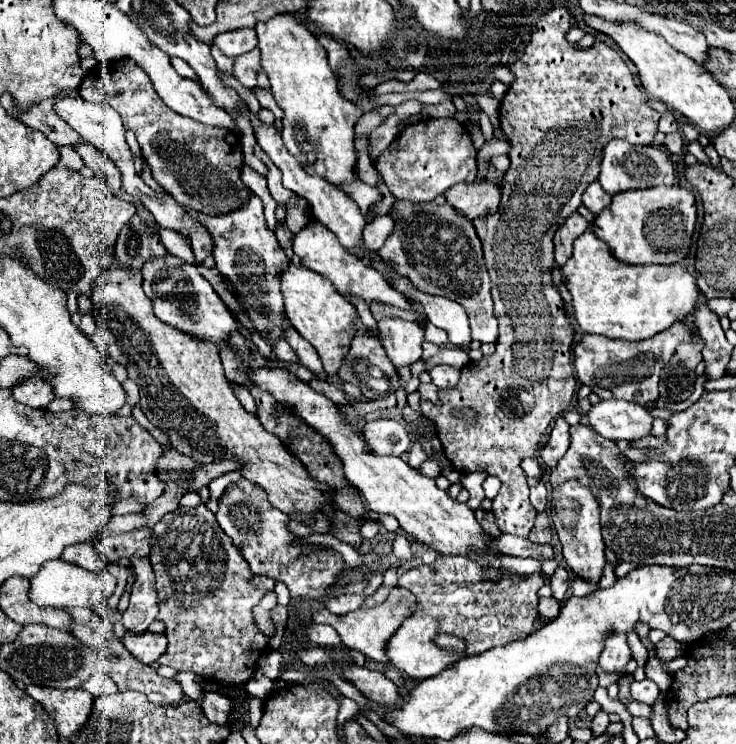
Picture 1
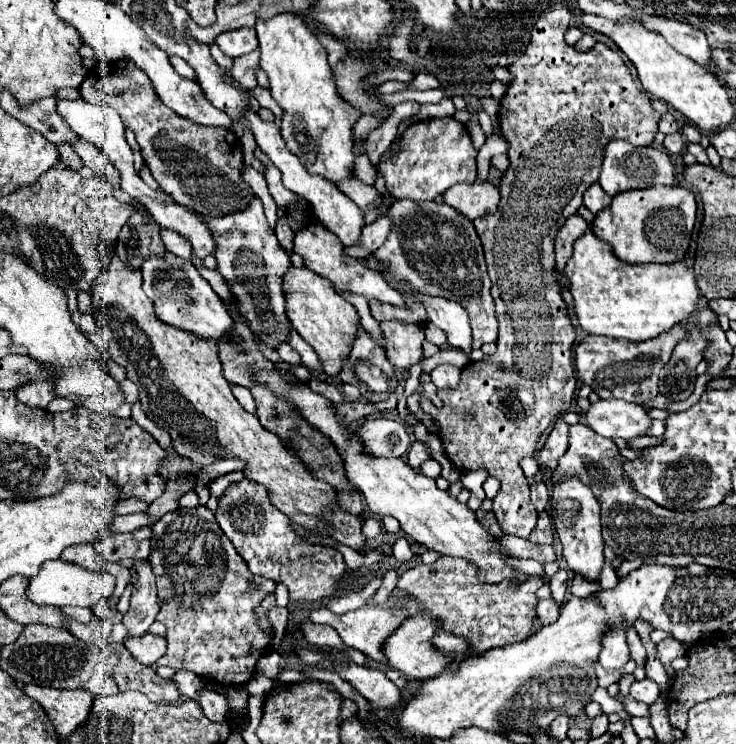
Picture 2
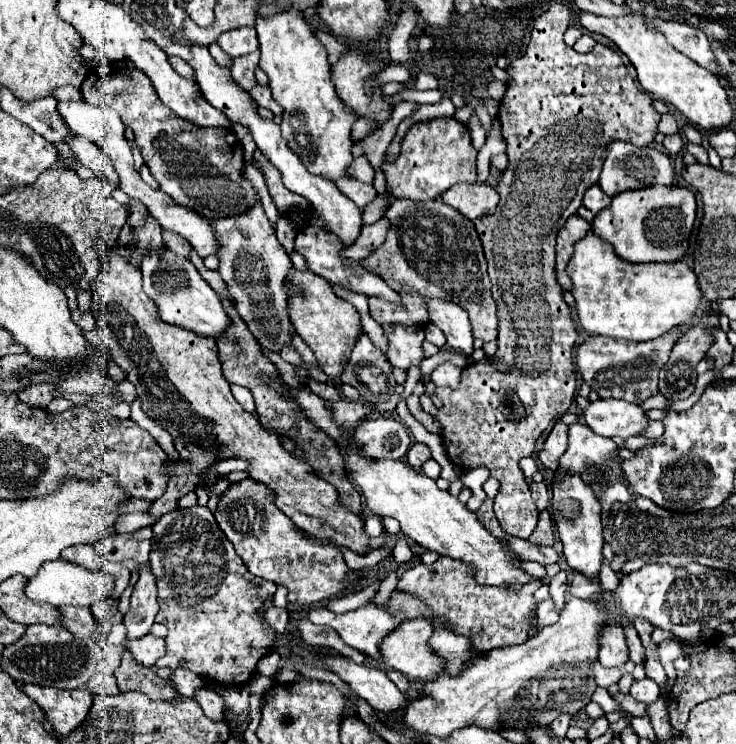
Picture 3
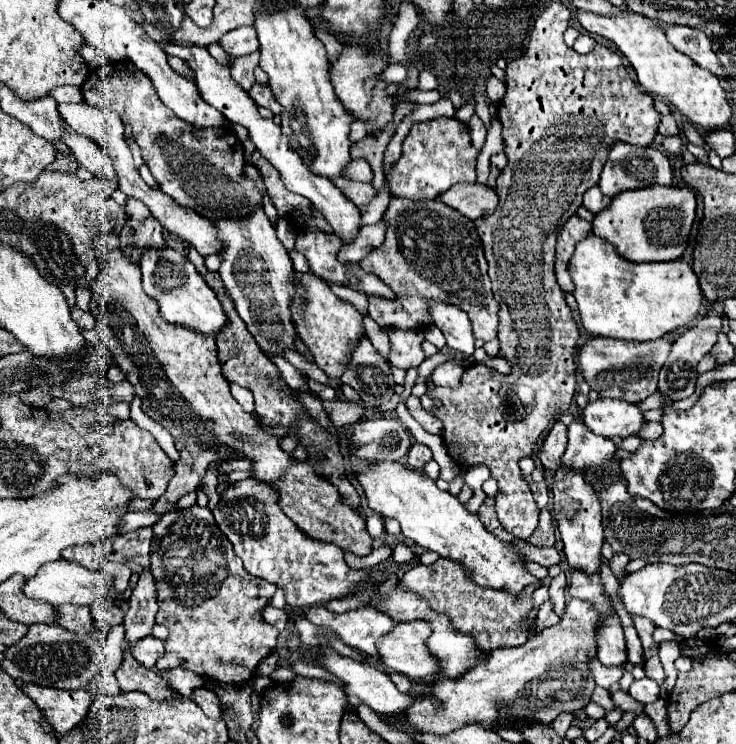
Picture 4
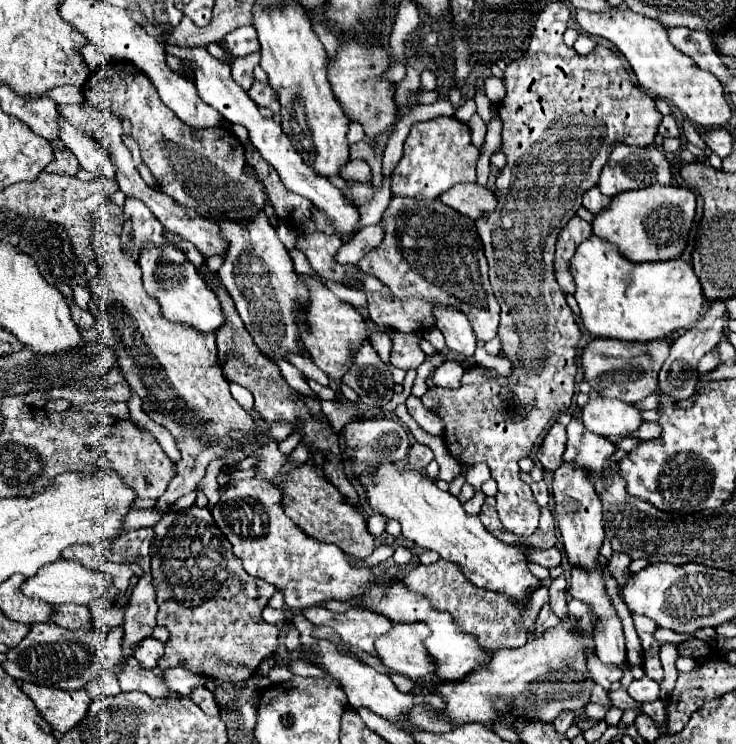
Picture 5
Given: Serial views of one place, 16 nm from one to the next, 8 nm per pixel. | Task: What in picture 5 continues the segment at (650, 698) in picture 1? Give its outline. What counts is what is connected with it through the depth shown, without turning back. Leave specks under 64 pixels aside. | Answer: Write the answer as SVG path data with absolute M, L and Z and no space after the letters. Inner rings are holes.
M642 678L642 680L634 680L630 686L628 686L628 694L636 700L636 702L654 702L658 700L660 696L660 688L658 688L658 682L650 680L650 678Z

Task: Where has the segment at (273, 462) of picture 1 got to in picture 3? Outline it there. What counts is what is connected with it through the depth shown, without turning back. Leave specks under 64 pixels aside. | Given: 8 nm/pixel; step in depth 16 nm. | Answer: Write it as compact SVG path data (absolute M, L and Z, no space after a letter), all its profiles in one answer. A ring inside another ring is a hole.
M100 240L98 242L98 250L102 256L108 258L108 262L102 266L98 278L92 284L92 314L98 318L98 322L102 326L110 328L110 342L108 342L108 350L112 354L112 360L126 370L126 378L130 382L136 384L138 388L138 396L142 402L142 410L146 412L148 418L152 418L156 424L160 424L164 430L170 432L170 436L174 438L174 448L180 454L180 458L188 460L192 466L190 468L178 468L176 476L168 482L166 492L154 500L154 504L150 506L148 514L152 514L156 520L160 516L164 516L166 512L172 512L178 508L178 500L188 494L190 490L196 488L198 484L198 476L200 472L210 466L216 458L240 458L246 460L248 466L248 478L266 484L272 492L272 500L276 500L276 506L290 516L290 520L294 524L298 524L300 528L304 528L308 534L318 536L318 538L330 538L340 546L348 546L350 550L358 552L358 554L366 554L368 552L368 544L370 538L364 534L364 518L358 514L352 514L350 510L342 508L338 502L338 492L332 484L316 478L312 474L312 468L296 458L294 454L286 452L282 448L282 442L276 434L270 434L268 430L262 428L262 424L258 422L258 418L254 414L248 414L238 400L232 396L230 392L230 384L226 382L224 374L222 374L222 364L218 360L218 346L212 338L202 338L196 336L194 332L188 332L184 328L176 328L172 324L166 324L160 320L160 316L156 314L156 304L152 300L148 300L148 296L142 290L142 276L140 270L130 266L124 258L120 258L118 250L118 240Z

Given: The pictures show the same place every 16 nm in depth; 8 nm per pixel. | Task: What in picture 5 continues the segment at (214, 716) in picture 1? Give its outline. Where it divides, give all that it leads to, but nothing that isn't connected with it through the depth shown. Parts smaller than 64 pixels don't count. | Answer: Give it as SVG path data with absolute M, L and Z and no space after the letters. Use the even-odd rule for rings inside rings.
M196 686L190 694L190 698L206 712L206 716L218 716L220 714L220 706L216 704L216 696L212 696L212 692L204 686Z

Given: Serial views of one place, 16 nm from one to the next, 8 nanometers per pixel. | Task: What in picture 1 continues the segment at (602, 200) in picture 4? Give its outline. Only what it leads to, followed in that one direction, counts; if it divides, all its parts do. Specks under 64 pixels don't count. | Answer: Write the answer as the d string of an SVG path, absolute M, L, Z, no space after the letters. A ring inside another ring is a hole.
M596 180L586 188L586 192L584 192L584 196L582 196L584 206L586 206L592 214L598 214L598 212L602 212L604 208L608 208L608 206L610 206L610 200L612 200L612 196L610 196L608 192L604 192L604 188L602 188Z

